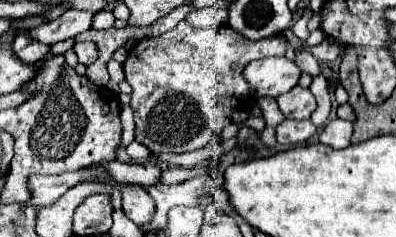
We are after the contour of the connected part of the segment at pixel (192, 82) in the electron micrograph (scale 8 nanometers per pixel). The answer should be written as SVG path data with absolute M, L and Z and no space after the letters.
M185 21L159 37L137 41L123 63L125 79L133 87L131 109L135 113L135 139L153 153L187 153L207 147L213 135L231 123L229 115L233 109L245 109L251 105L247 81L243 81L243 67L255 59L283 55L285 45L287 43L279 35L263 41L247 41L229 29L226 23L217 29L195 29Z

